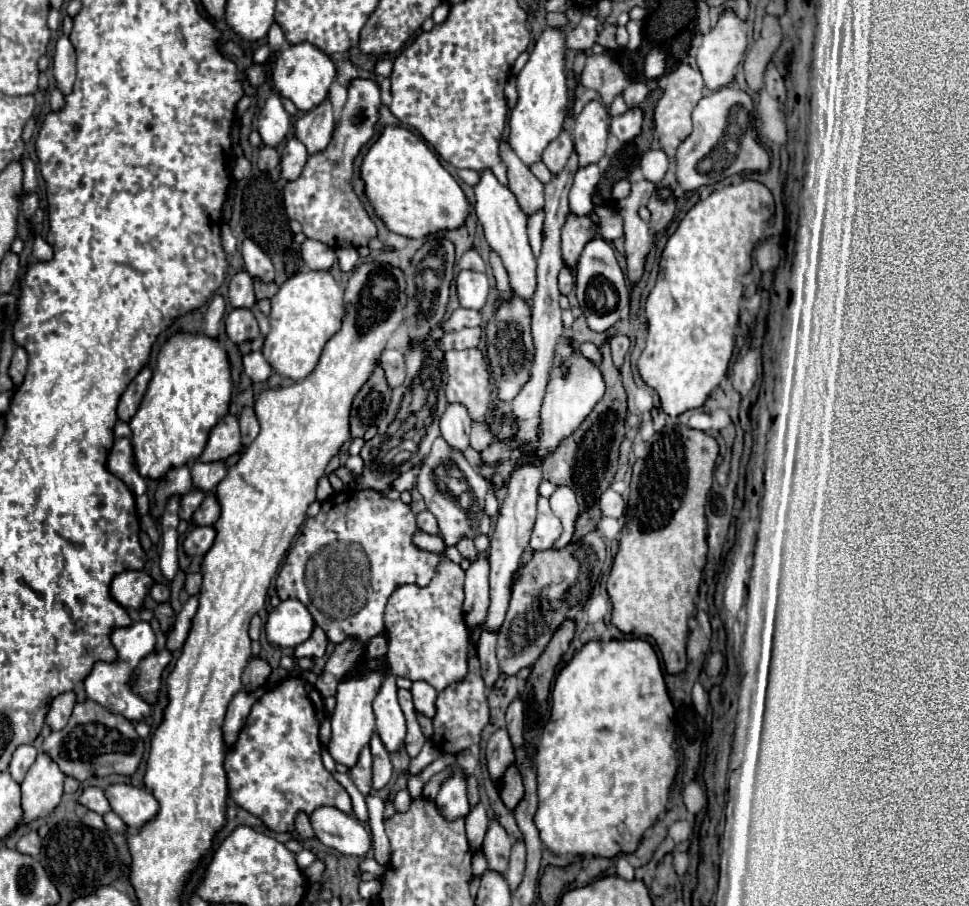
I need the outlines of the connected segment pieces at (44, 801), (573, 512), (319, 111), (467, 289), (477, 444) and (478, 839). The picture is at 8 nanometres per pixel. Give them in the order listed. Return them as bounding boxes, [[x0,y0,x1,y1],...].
[[22,752,66,824],[550,486,578,549],[294,96,334,154],[456,270,490,310],[470,422,493,452],[466,804,488,850]]

